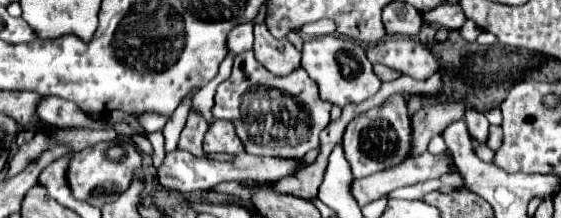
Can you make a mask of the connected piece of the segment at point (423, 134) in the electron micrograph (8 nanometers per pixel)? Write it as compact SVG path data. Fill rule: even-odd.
M464 103L432 105L432 107L420 109L412 117L412 139L410 139L408 157L416 157L416 155L424 153L430 139L436 135L442 135L450 123L460 121L464 117L464 111L466 111Z

